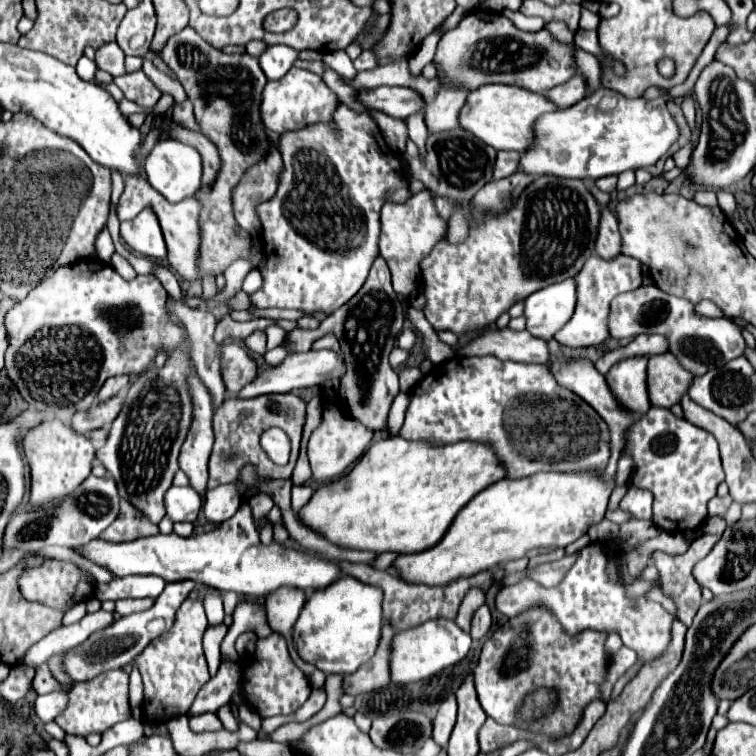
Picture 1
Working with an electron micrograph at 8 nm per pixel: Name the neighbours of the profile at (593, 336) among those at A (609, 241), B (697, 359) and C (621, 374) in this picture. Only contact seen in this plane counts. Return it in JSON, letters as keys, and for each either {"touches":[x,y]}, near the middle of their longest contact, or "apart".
{"A":{"touches":[606,258]},"B":{"touches":[610,306]},"C":"apart"}

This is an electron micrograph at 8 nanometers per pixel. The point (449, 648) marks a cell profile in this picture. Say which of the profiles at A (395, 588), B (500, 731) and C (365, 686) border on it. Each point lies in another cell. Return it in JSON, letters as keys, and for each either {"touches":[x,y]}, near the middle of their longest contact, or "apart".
{"A":{"touches":[425,622]},"B":"apart","C":{"touches":[390,657]}}

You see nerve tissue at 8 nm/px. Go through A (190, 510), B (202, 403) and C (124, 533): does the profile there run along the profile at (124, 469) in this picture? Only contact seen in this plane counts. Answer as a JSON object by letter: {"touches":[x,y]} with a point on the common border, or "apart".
{"A":{"touches":[164,500]},"B":{"touches":[191,421]},"C":{"touches":[139,510]}}

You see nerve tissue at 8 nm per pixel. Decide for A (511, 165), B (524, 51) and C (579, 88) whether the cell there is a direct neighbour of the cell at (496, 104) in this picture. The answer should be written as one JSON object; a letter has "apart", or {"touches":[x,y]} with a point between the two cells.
{"A":{"touches":[509,150]},"B":{"touches":[507,84]},"C":{"touches":[550,100]}}

